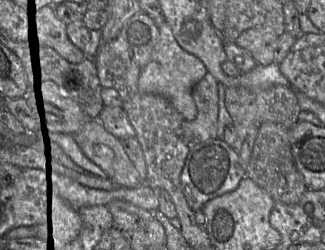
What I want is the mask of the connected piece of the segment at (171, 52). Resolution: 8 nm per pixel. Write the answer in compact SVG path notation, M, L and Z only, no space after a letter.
M166 21L158 24L158 30L158 42L152 51L150 61L141 71L138 89L141 93L150 93L167 98L187 121L193 121L198 114L192 96L193 89L208 71L197 57L179 46L170 25Z

